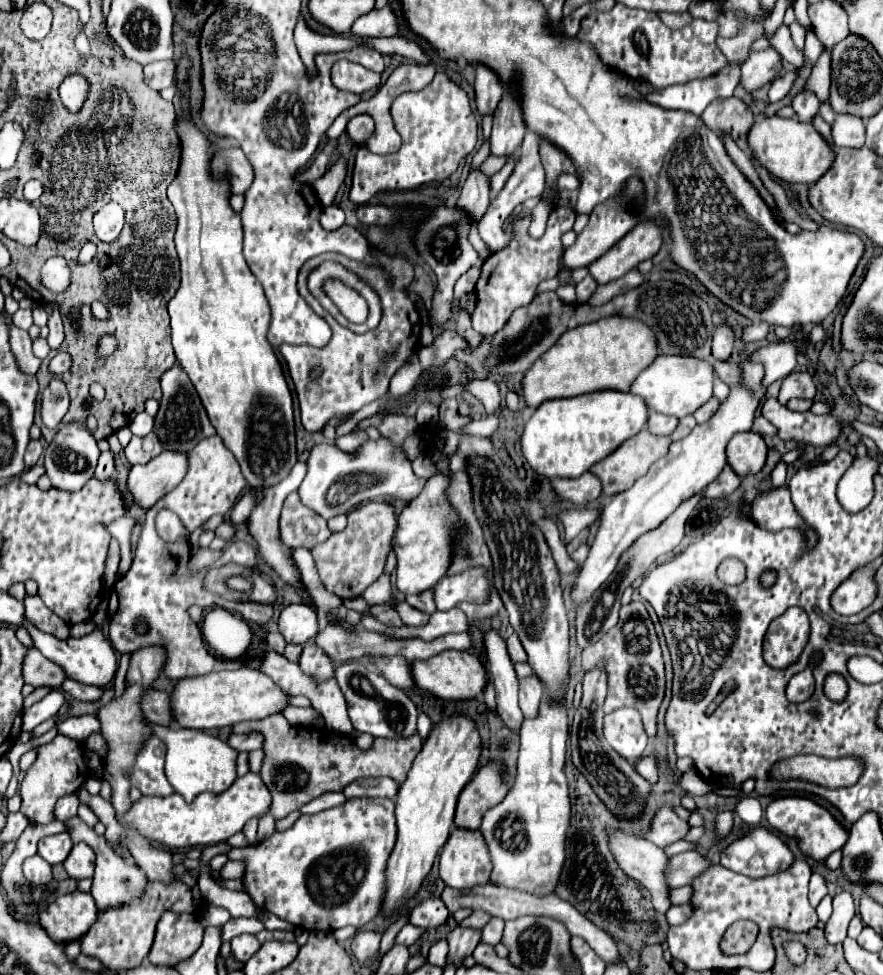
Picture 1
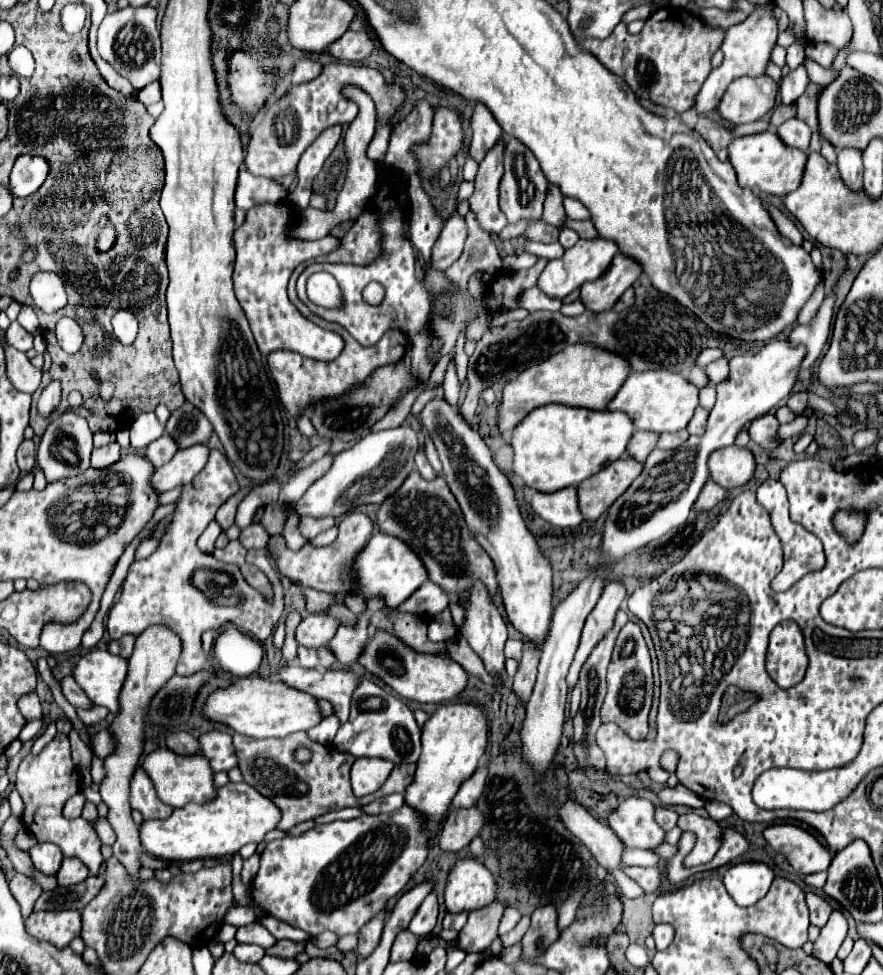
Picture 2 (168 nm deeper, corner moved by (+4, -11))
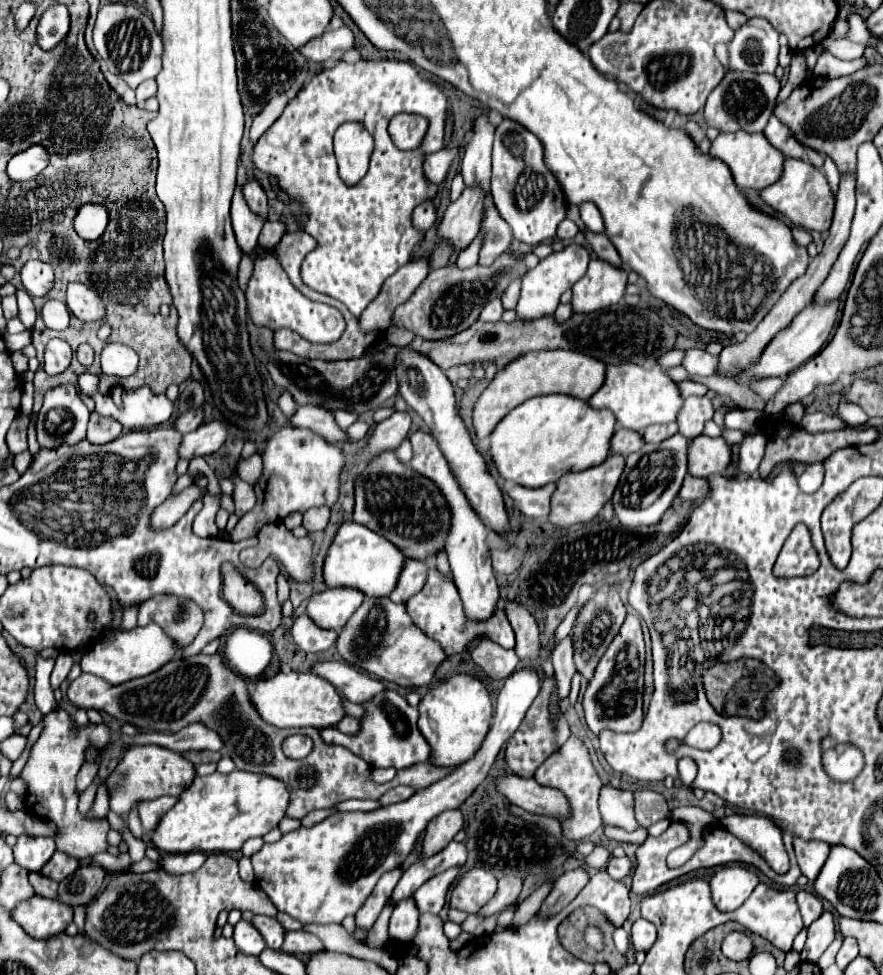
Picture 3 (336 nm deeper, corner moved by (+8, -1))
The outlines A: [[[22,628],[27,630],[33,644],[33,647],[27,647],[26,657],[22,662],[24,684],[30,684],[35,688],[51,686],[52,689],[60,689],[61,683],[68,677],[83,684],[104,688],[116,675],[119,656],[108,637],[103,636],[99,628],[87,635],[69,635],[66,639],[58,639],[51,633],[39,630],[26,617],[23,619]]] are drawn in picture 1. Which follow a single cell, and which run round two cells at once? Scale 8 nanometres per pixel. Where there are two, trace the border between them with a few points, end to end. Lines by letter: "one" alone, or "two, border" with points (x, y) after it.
A: two, border (33, 647), (54, 661), (66, 676)

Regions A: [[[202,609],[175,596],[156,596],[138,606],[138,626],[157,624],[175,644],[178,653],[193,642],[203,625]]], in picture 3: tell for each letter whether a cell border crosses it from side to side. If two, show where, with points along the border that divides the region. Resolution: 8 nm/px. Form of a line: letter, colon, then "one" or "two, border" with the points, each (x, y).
A: one

